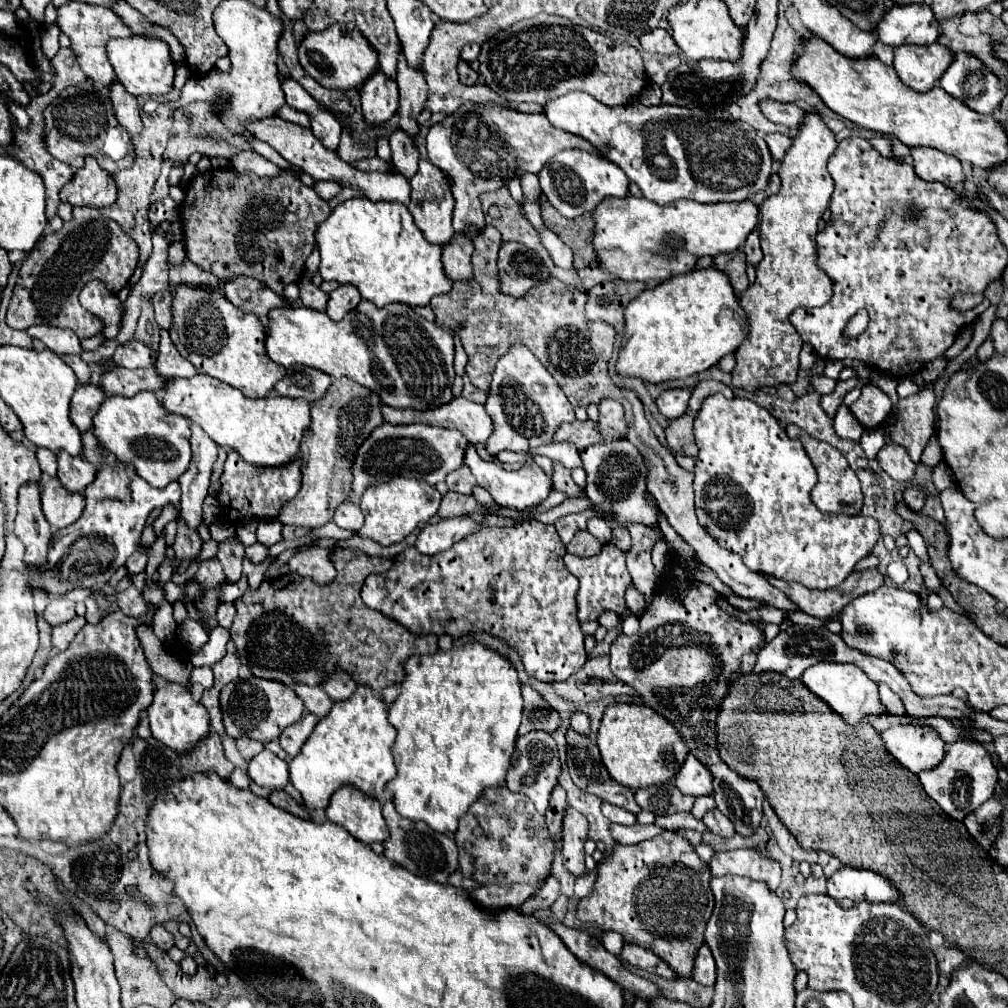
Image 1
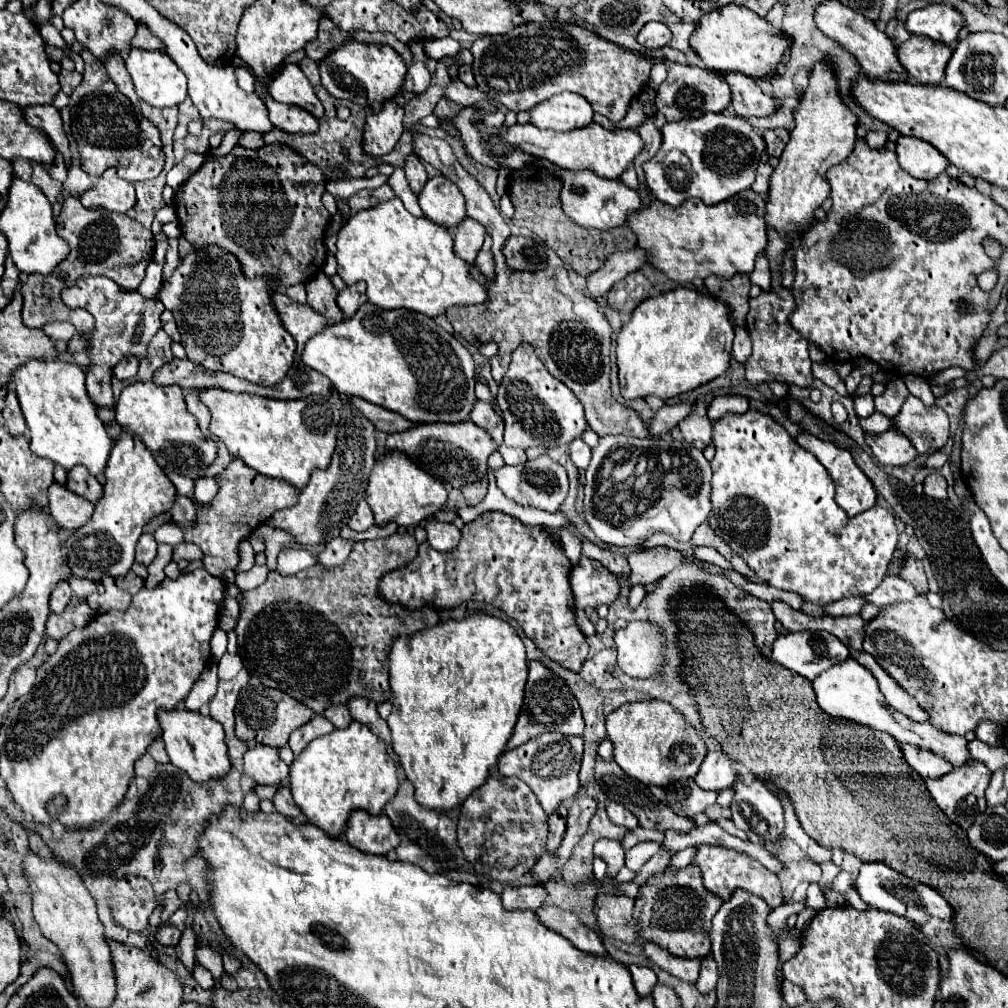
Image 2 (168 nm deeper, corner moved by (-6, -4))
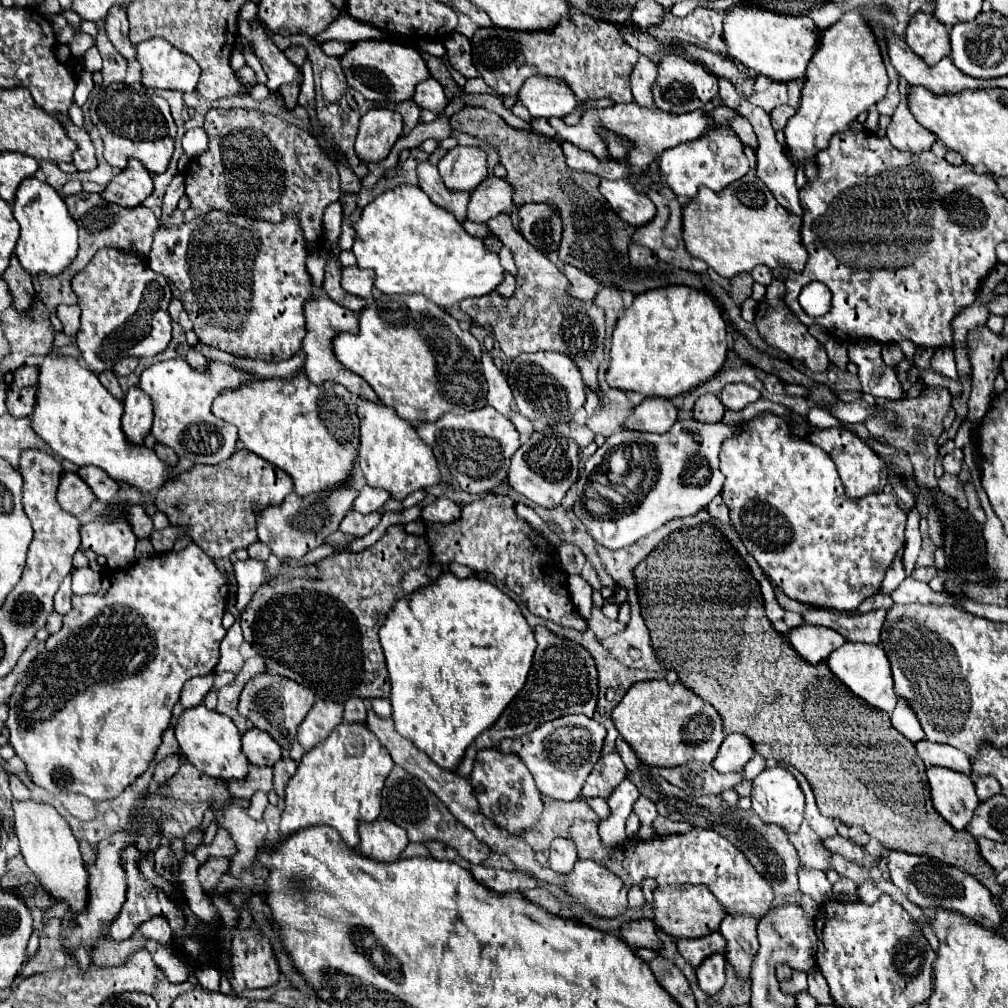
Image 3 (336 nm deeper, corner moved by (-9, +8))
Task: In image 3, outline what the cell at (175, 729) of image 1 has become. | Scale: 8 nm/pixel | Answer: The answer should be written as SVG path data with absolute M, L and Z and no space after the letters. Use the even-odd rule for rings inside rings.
M205 705L185 709L175 721L175 737L183 757L201 773L215 779L243 779L249 769L249 761L241 751L241 735L231 717L217 711L209 711Z

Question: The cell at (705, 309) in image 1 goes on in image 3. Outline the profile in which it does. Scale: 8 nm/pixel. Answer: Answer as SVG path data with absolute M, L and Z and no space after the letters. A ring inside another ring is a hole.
M669 285L639 293L623 317L619 317L611 339L611 363L607 369L607 383L623 391L641 391L643 395L657 395L673 399L697 383L711 379L727 361L727 323L721 309L711 295L685 285Z

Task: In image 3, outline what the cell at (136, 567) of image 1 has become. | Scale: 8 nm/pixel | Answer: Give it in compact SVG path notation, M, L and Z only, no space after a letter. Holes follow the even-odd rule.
M127 503L127 517L129 517L131 525L133 525L133 533L135 533L139 539L151 537L151 533L155 531L155 529L153 529L153 521L147 517L147 513L143 511L141 505Z

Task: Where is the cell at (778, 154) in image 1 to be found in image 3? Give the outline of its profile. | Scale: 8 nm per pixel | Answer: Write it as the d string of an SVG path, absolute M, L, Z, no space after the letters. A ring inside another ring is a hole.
M781 105L781 107L775 107L775 109L771 111L773 129L775 129L775 131L781 131L793 113L795 113L795 109L793 109L793 107L789 107L789 105Z

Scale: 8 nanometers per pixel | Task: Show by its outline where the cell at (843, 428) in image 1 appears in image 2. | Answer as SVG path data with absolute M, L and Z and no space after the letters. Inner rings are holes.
M860 395L854 399L854 407L856 407L856 415L858 417L870 417L874 413L874 395Z

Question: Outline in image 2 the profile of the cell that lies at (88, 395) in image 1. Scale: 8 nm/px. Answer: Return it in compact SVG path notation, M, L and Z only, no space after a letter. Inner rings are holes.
M86 275L80 277L72 287L62 291L62 301L68 307L84 307L88 313L94 315L94 331L88 335L88 349L90 365L86 371L86 387L88 395L96 405L114 405L112 399L112 369L120 363L126 355L136 355L140 359L146 357L146 349L150 339L160 331L160 315L164 305L158 299L146 299L138 291L126 291L116 285L108 277L100 275Z

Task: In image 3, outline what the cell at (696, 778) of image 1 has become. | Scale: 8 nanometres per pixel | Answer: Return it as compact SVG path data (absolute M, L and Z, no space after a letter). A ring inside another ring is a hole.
M733 733L727 735L717 757L713 759L713 769L719 773L737 773L743 769L743 765L755 755L751 741L745 735Z

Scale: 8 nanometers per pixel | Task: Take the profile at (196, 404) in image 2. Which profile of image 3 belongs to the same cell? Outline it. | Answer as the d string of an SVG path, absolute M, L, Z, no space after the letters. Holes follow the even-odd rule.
M189 349L189 353L187 353L187 363L195 369L195 371L199 371L199 373L203 373L203 369L207 369L207 359L199 353L199 351L195 351L195 349Z

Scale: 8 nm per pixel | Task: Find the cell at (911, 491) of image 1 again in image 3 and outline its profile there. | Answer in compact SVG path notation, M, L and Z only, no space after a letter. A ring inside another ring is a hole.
M955 449L955 453L949 453L943 457L943 471L957 475L961 471L961 461L963 461L963 451Z

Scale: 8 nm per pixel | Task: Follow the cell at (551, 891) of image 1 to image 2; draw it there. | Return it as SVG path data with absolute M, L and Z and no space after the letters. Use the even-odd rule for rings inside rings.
M508 881L500 897L502 897L502 905L508 911L514 909L536 911L546 901L546 891L540 885L518 885L516 881Z

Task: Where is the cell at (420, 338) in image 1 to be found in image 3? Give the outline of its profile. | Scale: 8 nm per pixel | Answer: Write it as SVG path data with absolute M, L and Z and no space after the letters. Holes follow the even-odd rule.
M381 295L367 299L367 307L359 313L359 331L337 333L331 339L331 347L345 369L363 377L373 387L379 401L393 407L395 413L411 425L419 421L437 421L439 415L447 411L463 415L487 403L479 341L469 331L463 331L447 311L427 301L423 295Z

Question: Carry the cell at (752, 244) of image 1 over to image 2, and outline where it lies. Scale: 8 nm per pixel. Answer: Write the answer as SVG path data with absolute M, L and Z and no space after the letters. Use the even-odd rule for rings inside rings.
M760 255L756 259L754 271L750 273L750 281L752 281L752 285L758 285L762 291L768 291L770 289L770 279L772 279L772 275L770 275L768 259L766 259L766 255Z

